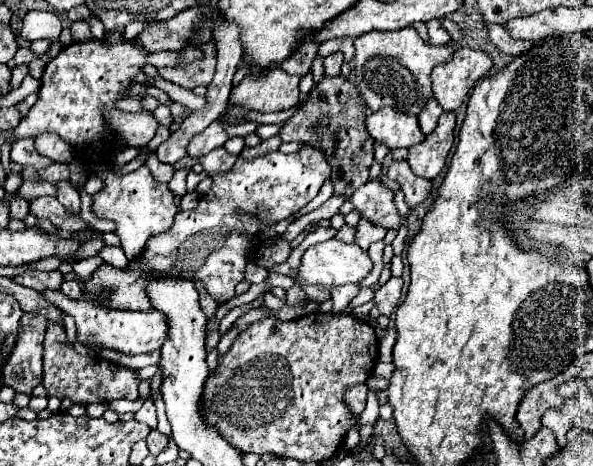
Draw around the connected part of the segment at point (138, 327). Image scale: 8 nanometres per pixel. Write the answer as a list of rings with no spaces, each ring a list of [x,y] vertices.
[[[43,290],[41,296],[59,306],[65,314],[75,318],[75,326],[77,326],[77,338],[81,344],[101,344],[105,348],[129,354],[129,356],[137,356],[137,354],[149,354],[149,352],[159,352],[165,338],[167,338],[167,318],[163,318],[163,314],[159,314],[157,310],[149,310],[149,312],[129,312],[129,310],[105,310],[105,308],[95,308],[93,302],[85,302],[85,298],[81,300],[73,300],[69,296],[65,296],[61,290]]]

